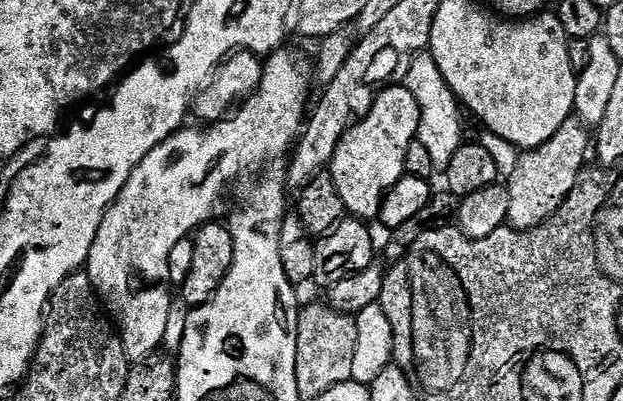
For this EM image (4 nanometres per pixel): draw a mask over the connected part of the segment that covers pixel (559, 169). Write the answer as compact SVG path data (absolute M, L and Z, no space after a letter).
M576 116L561 125L560 131L539 149L523 151L512 176L506 180L509 192L508 221L515 230L531 230L550 219L578 182L585 169L588 146L592 144L589 129Z

